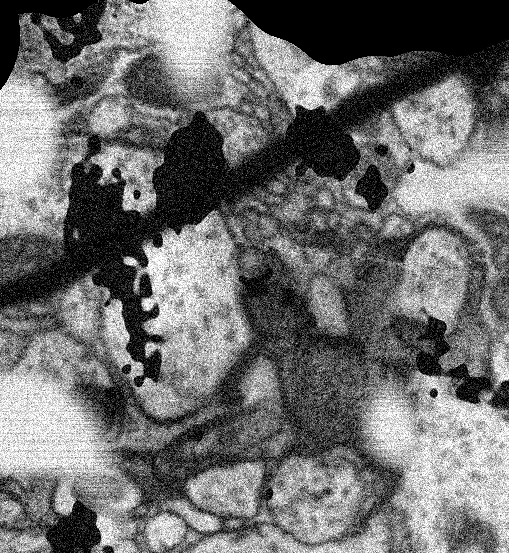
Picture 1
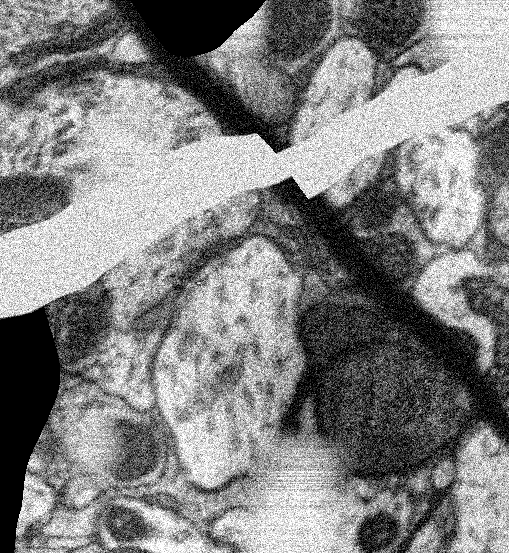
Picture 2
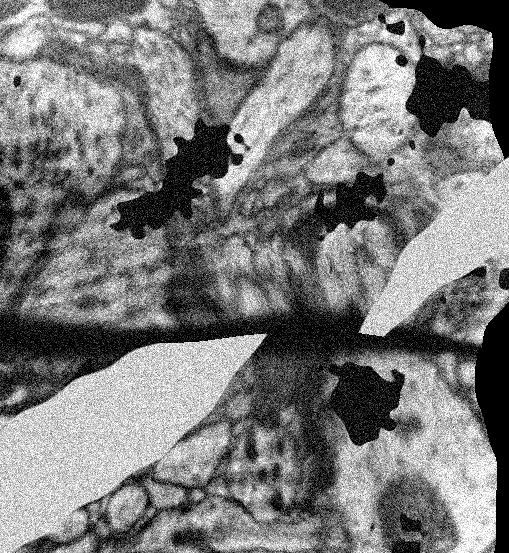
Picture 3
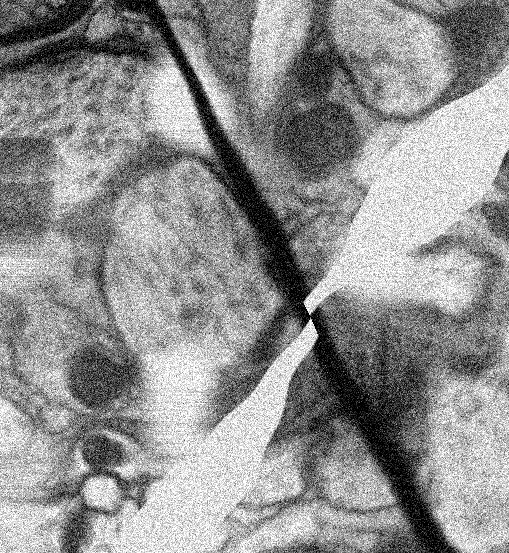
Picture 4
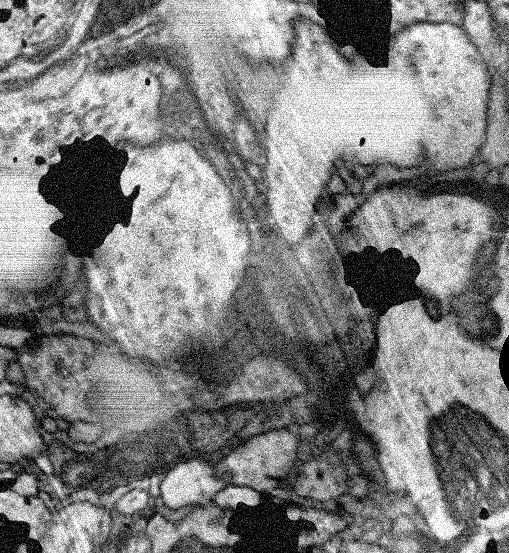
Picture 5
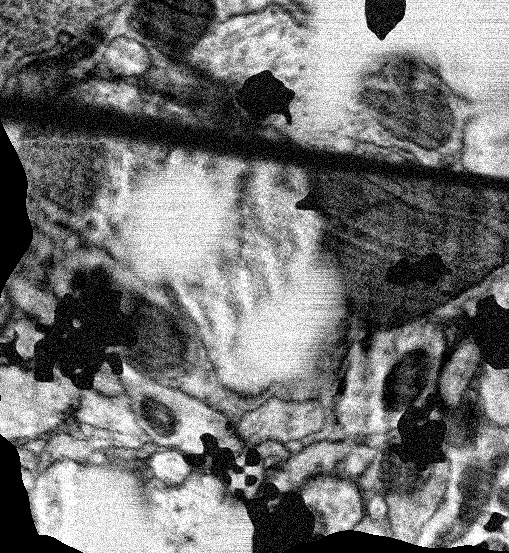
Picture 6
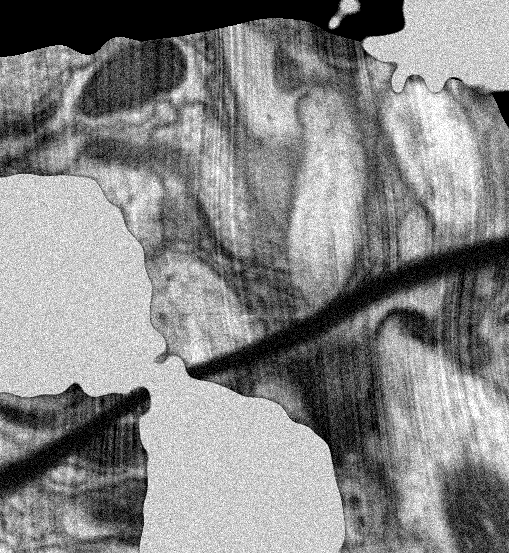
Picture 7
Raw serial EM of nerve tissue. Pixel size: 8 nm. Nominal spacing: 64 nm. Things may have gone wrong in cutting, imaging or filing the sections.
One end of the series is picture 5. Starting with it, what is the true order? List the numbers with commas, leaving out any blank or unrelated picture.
5, 7, 3, 1, 4, 2, 6

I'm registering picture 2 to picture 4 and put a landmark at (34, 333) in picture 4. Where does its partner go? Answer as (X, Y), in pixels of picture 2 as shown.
(75, 418)

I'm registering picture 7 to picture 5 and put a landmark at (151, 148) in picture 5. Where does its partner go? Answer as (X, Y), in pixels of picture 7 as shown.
(151, 248)

